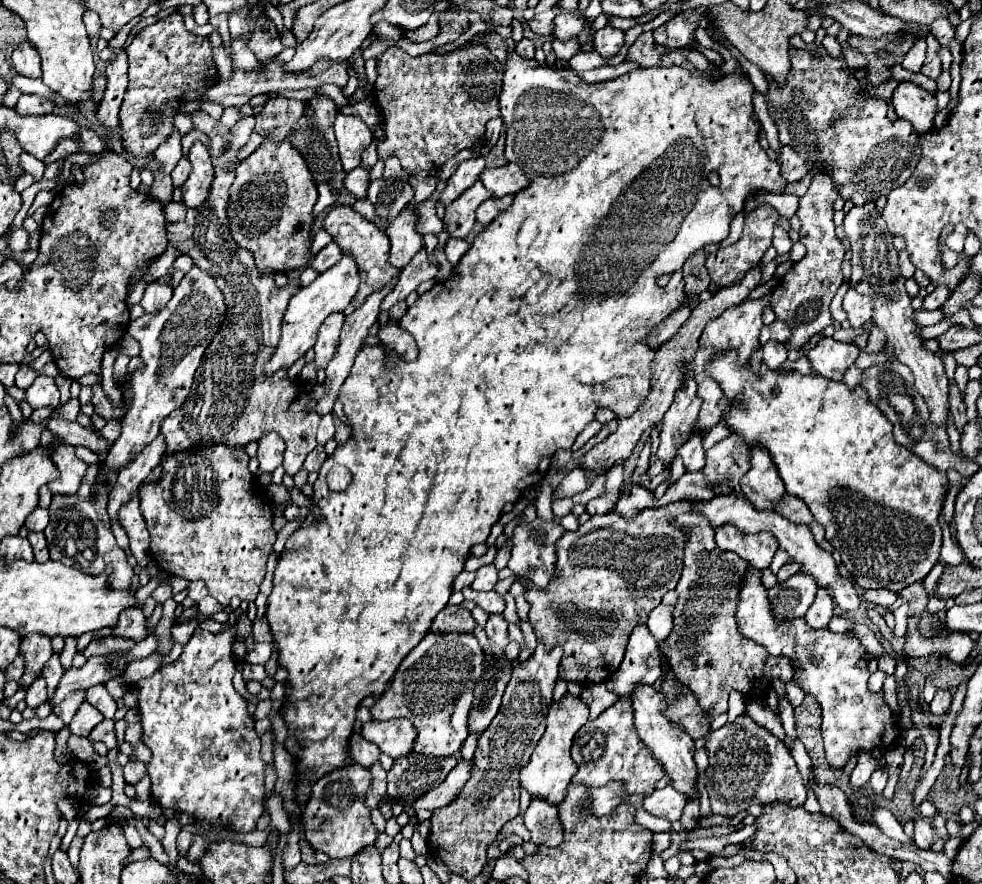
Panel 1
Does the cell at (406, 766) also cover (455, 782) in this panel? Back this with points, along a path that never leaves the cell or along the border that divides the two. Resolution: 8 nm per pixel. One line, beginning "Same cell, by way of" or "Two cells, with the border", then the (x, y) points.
Two cells, with the border (412, 807), (419, 797), (436, 789), (443, 783), (448, 777), (449, 771), (457, 765), (457, 758)

